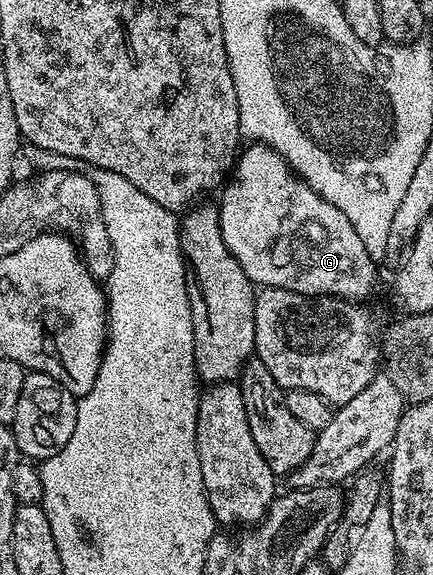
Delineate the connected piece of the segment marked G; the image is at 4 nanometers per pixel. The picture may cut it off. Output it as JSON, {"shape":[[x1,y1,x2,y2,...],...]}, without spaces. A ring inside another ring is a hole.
{"shape":[[248,144,245,150,243,147,242,153,237,157,234,169,231,171,223,190,224,195,221,196,220,202,218,201,222,240,226,240,226,248,230,248,230,252,236,257,238,264,242,264,242,272,246,272,248,279,257,287,277,286,283,290,298,292,299,294,331,294,334,298,349,300,364,300,364,297,375,288,377,263,366,252,366,248,362,244,362,236,358,236,358,232,354,232,354,224,350,224,350,220,346,220,346,216,341,210,334,208,334,204,330,204,330,200,318,196,318,192,314,192,314,188,306,185,304,179,288,165,287,160,278,152,271,150,269,146]]}

